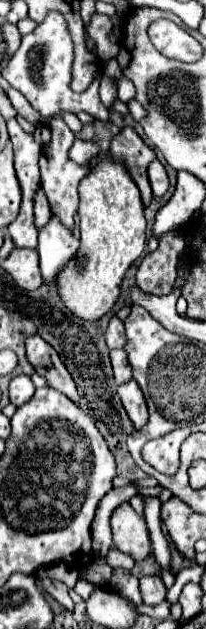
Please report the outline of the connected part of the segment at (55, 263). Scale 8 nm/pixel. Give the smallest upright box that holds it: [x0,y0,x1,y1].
[37,217,79,283]

